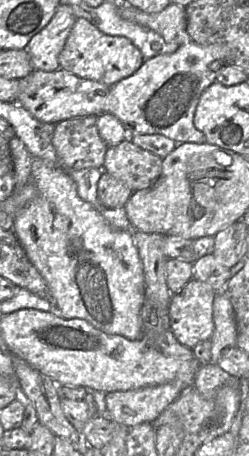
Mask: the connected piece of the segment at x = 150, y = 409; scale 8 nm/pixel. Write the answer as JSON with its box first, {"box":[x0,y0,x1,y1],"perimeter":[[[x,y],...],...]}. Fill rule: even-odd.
{"box":[106,382,183,428],"perimeter":[[[181,382],[106,393],[107,416],[128,428],[153,422],[183,389]]]}

